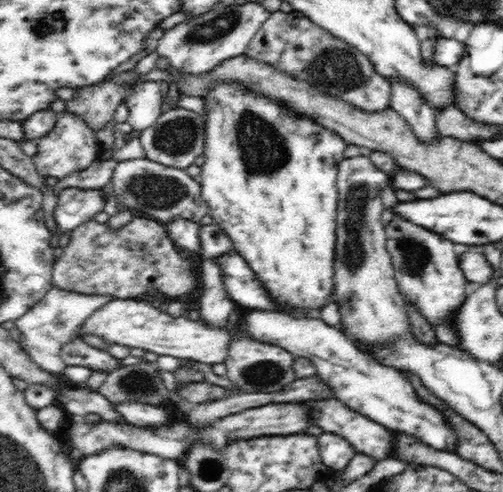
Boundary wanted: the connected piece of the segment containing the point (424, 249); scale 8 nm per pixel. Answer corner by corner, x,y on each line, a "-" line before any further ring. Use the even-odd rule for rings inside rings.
394,215
385,227
387,234
386,249
395,267
396,284
400,294
406,297
406,303
418,309
418,312
428,320
435,331
439,343
460,349
453,319
459,308
467,301
466,284
457,255
462,249
461,244
424,229
415,223
410,223

